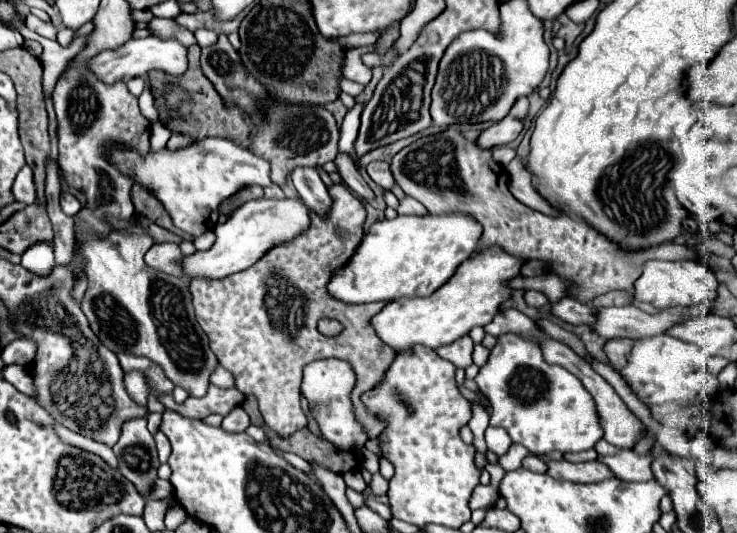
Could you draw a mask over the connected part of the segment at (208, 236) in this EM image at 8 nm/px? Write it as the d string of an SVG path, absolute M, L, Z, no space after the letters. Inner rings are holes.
M208 230L208 232L204 232L202 236L198 236L198 238L193 241L193 244L197 250L204 251L211 248L214 240L216 240L216 238L214 238L214 232Z

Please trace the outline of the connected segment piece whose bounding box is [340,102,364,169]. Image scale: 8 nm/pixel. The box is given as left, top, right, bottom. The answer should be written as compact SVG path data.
M358 102L344 118L342 128L340 128L340 152L350 154L356 168L360 169L360 161L354 150L354 140L358 134L358 126L360 126L360 114L362 114L364 102Z

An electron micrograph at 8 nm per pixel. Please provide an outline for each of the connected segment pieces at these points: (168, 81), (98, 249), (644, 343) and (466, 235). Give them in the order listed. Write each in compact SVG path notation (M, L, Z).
M190 46L188 48L188 68L180 76L170 76L170 74L156 74L154 72L148 76L148 84L152 84L152 94L154 102L160 114L160 122L174 134L188 134L192 142L204 140L204 138L230 138L238 146L248 148L248 142L252 138L250 126L246 124L244 116L236 106L224 106L224 98L212 90L212 84L208 78L204 78L200 70L200 46Z
M144 214L130 218L130 228L116 230L106 238L82 232L76 226L76 244L88 260L88 290L82 298L92 332L114 354L144 356L156 362L164 374L190 396L204 396L210 386L210 374L218 366L216 354L208 346L208 336L194 318L188 282L148 268L142 260L154 238L142 226Z
M668 334L642 338L636 340L630 354L630 362L622 370L622 378L632 386L632 390L638 394L642 402L648 402L648 406L674 402L680 398L688 398L694 392L700 392L700 364L696 362L696 358L700 358L700 350L694 344L670 338Z
M466 214L396 216L394 220L374 222L352 260L332 272L326 290L332 298L346 304L430 296L478 248L478 238L480 224Z

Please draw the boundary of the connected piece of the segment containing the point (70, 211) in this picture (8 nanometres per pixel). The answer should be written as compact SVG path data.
M62 192L62 194L60 194L60 208L62 208L64 214L74 216L76 210L82 208L82 204L78 202L78 198L76 198L74 194L70 194L70 192Z

